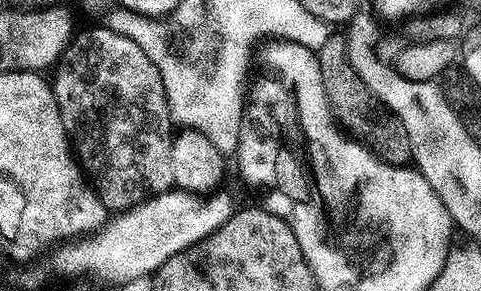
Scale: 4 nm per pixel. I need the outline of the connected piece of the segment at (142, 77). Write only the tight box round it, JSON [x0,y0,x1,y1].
[50,26,174,214]

